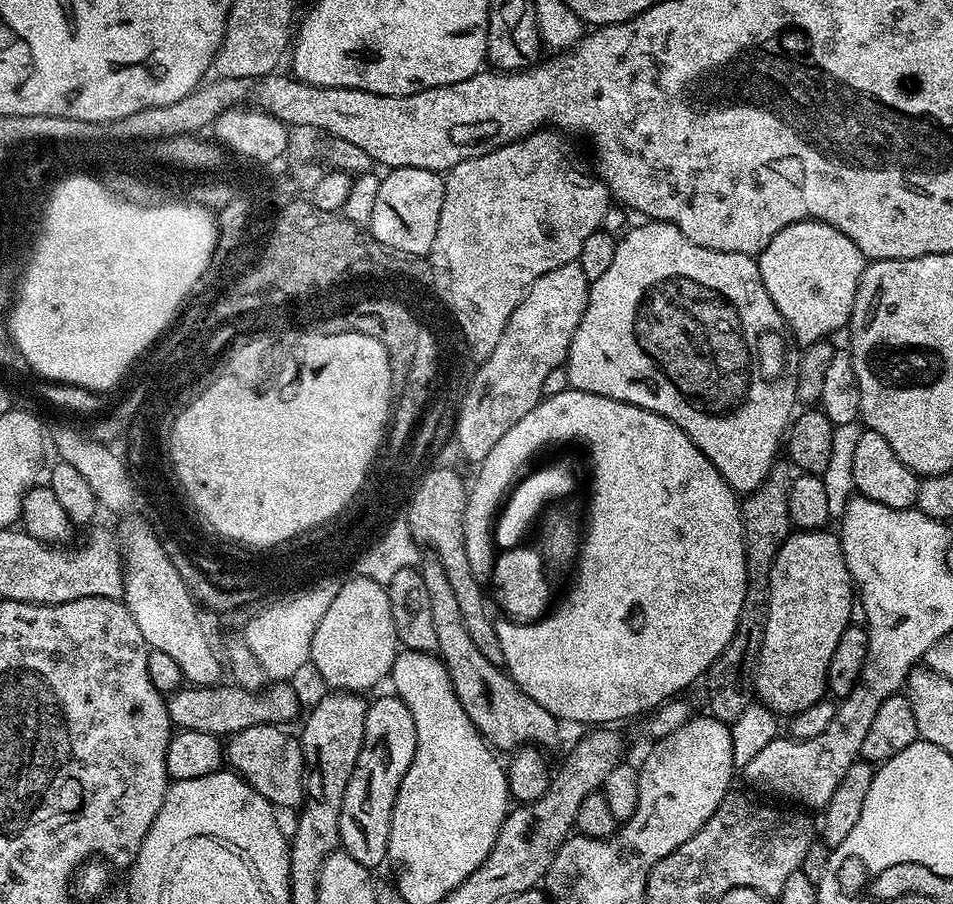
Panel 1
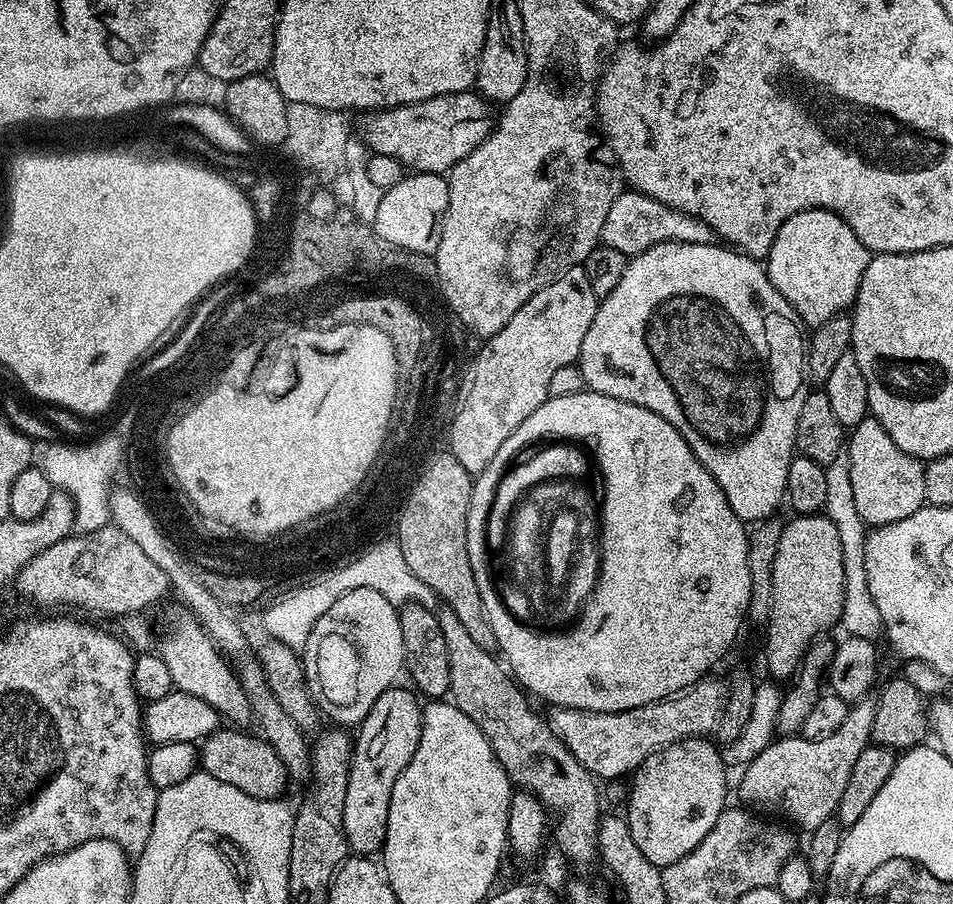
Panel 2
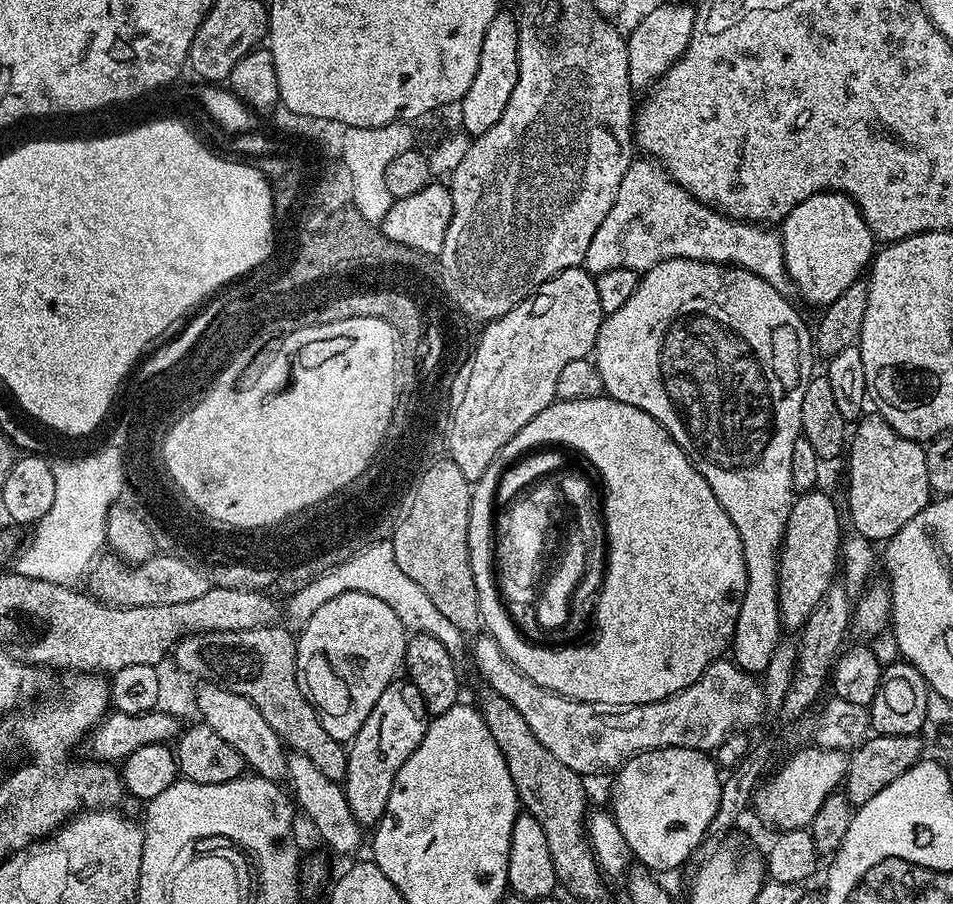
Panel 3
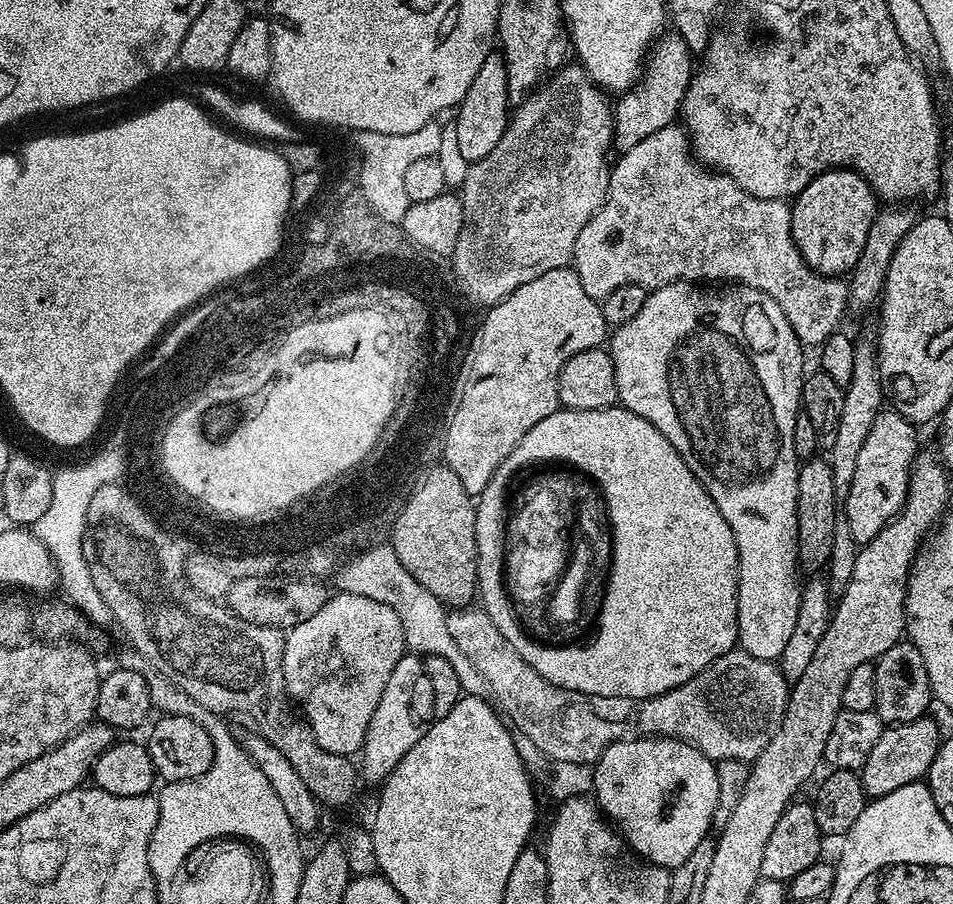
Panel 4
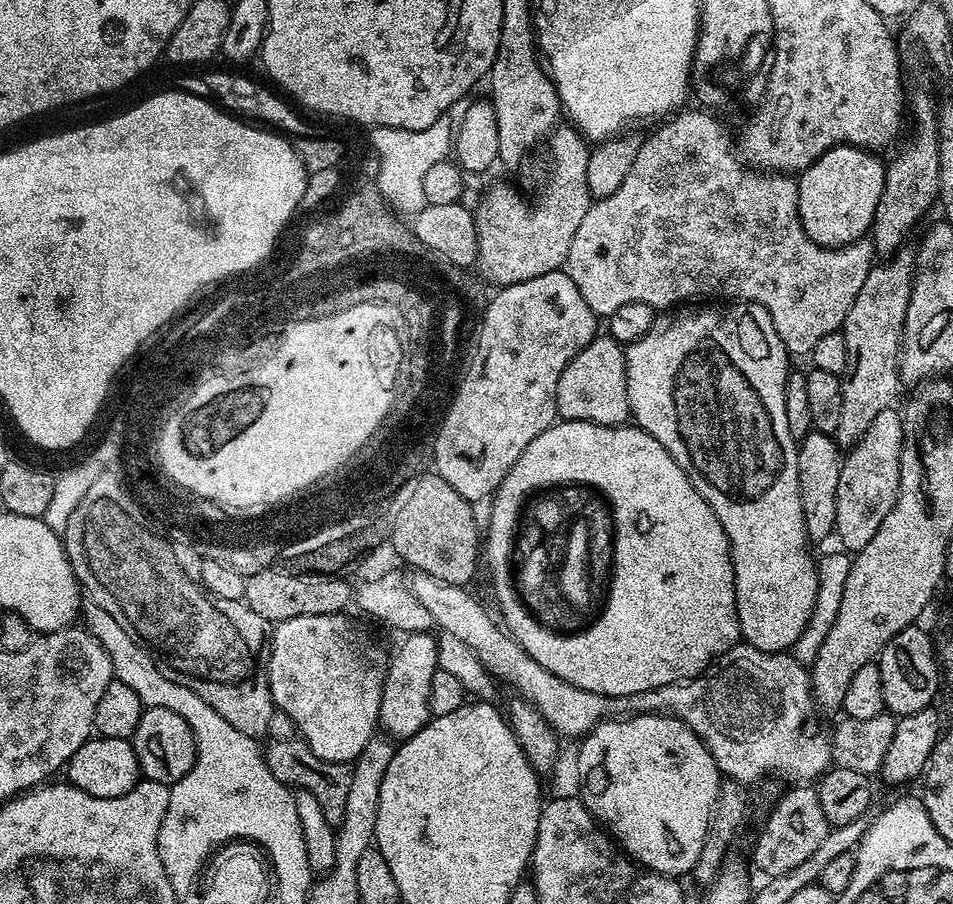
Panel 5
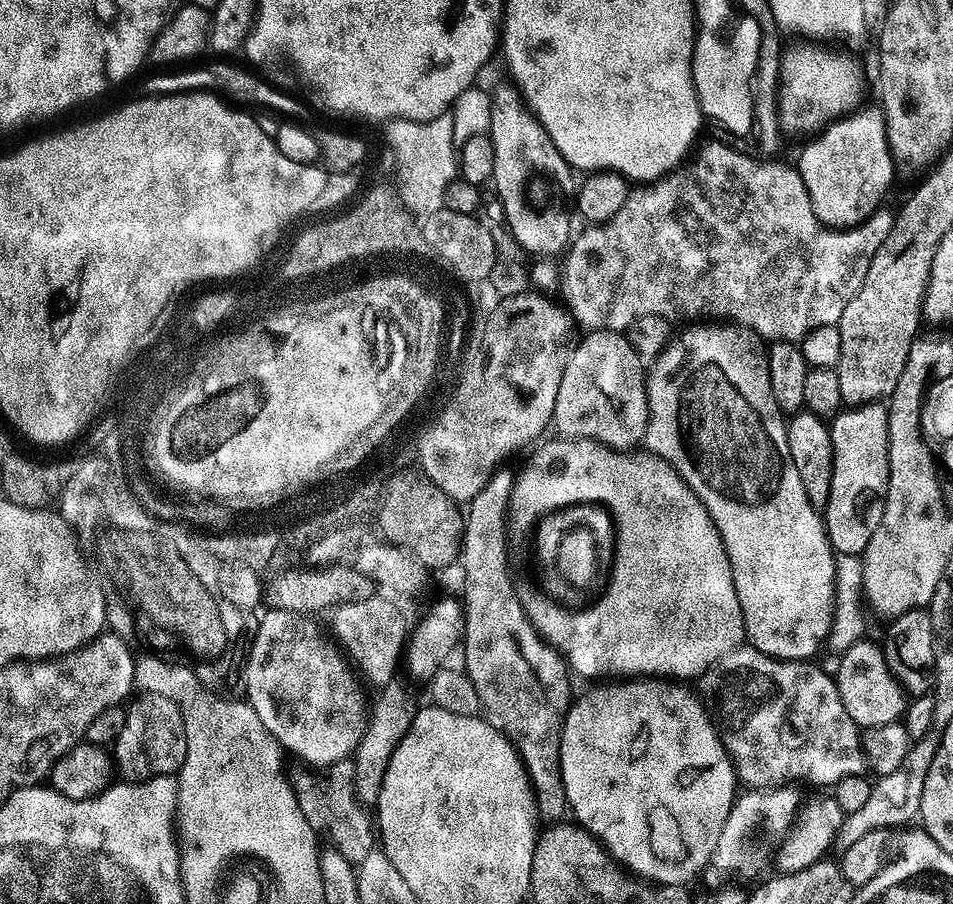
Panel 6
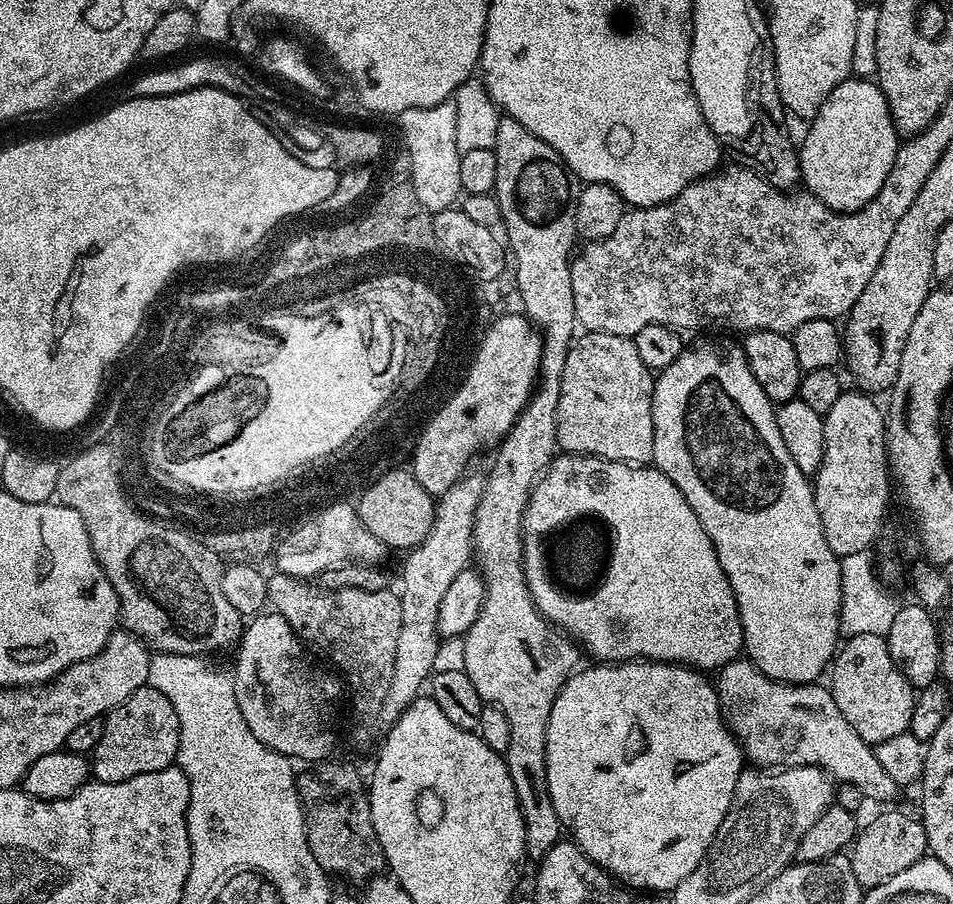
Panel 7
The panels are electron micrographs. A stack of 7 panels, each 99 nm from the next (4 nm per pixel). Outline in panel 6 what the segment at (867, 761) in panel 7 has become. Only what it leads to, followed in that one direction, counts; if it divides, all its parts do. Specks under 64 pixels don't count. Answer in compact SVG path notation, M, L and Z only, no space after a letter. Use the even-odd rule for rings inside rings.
M739 646L701 674L698 684L701 701L710 705L718 721L718 739L732 759L735 779L740 779L744 786L779 788L795 785L795 780L835 786L842 778L865 771L864 754L860 750L861 731L850 714L846 714L846 706L842 706L842 694L838 694L835 679L829 673L827 676L816 662L779 660L751 646Z

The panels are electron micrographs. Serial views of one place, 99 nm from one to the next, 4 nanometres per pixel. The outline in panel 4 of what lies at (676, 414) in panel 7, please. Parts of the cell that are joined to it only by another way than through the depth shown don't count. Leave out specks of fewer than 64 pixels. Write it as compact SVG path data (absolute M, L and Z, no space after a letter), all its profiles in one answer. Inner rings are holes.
M677 280L675 284L663 284L661 288L653 288L648 293L646 302L630 322L619 325L616 332L611 333L610 351L614 362L614 378L616 379L616 395L619 403L634 414L646 418L650 426L654 426L668 441L673 453L690 466L692 473L702 482L702 486L714 498L714 506L722 510L722 518L730 526L734 534L734 542L738 546L738 630L740 639L738 646L746 654L754 654L754 658L779 661L783 647L790 639L794 630L794 622L798 618L802 579L796 573L798 569L798 474L800 473L798 461L794 454L794 422L801 415L802 405L800 395L804 389L804 352L800 340L794 334L790 322L786 322L786 314L782 314L782 306L774 302L766 294L756 288L745 288L742 284L732 284L725 292L703 292L703 287L687 280Z

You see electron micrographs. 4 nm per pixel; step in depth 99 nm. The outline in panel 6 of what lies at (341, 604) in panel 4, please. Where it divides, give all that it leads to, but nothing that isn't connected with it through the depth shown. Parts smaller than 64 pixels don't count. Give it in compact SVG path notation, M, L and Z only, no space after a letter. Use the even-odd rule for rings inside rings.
M277 608L265 611L265 613L265 616L260 620L260 625L256 628L256 637L253 638L252 645L247 649L246 658L266 656L266 662L264 662L264 668L266 668L268 658L270 656L278 656L278 710L274 710L274 712L270 710L270 718L268 718L266 730L270 730L270 734L279 742L281 749L285 753L293 752L296 758L299 758L303 763L313 765L317 768L324 768L328 764L337 764L340 760L349 759L355 753L358 742L366 730L370 715L369 701L367 699L364 701L365 685L362 683L361 677L354 671L353 665L346 659L345 653L338 647L337 641L332 638L327 640L324 637L323 630L312 621L315 619L309 618L307 615L299 612L287 612L286 610L278 610Z

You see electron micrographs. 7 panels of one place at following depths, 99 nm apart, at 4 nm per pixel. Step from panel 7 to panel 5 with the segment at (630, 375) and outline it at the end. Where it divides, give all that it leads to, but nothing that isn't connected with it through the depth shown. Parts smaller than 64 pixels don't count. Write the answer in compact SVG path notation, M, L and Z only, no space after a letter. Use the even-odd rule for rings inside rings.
M607 334L597 335L562 370L556 391L556 415L560 420L581 420L620 426L629 419L624 348Z

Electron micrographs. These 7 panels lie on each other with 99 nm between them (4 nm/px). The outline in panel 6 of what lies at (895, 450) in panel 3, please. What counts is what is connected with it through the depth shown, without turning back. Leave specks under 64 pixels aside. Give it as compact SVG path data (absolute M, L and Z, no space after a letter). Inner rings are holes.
M883 403L862 404L851 410L842 410L837 416L831 417L832 449L834 450L834 466L830 474L830 498L822 509L824 528L828 532L828 540L832 543L833 553L841 556L860 556L866 550L866 542L878 530L878 522L882 522L882 510L886 506L886 494L888 493L888 479L890 478L890 462L888 461L888 410Z

